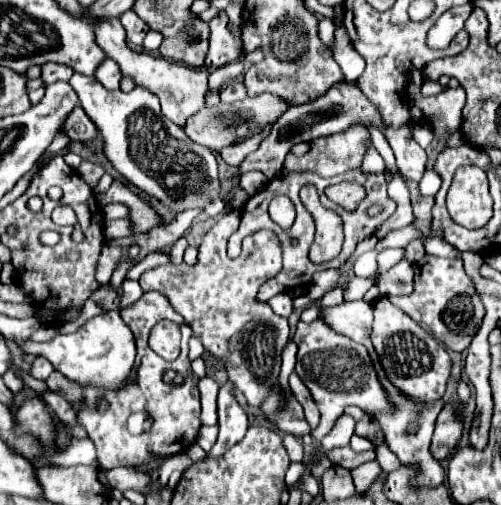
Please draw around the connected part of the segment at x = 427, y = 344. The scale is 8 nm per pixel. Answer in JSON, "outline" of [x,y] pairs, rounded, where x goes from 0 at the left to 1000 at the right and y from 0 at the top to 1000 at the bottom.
{"outline":[[[760,588],[749,600],[749,636],[745,636],[741,675],[784,762],[808,774],[816,786],[832,794],[864,794],[888,778],[892,754],[900,743],[896,699],[884,691],[880,679],[872,679],[856,663],[856,655],[840,651],[832,640],[824,640],[824,632],[804,624],[800,612],[784,608],[772,588]]]}

